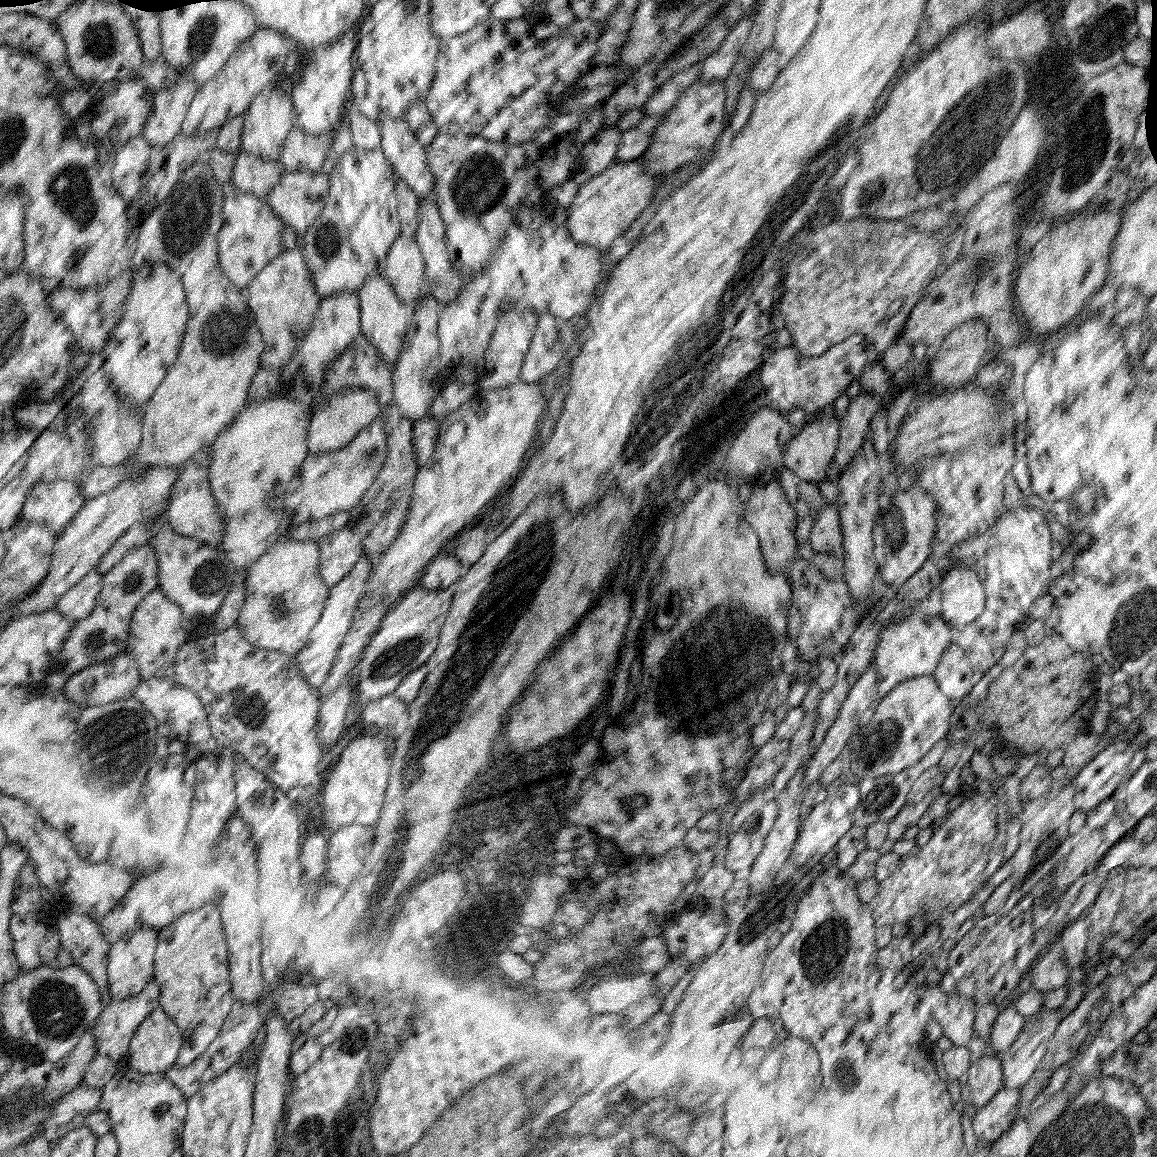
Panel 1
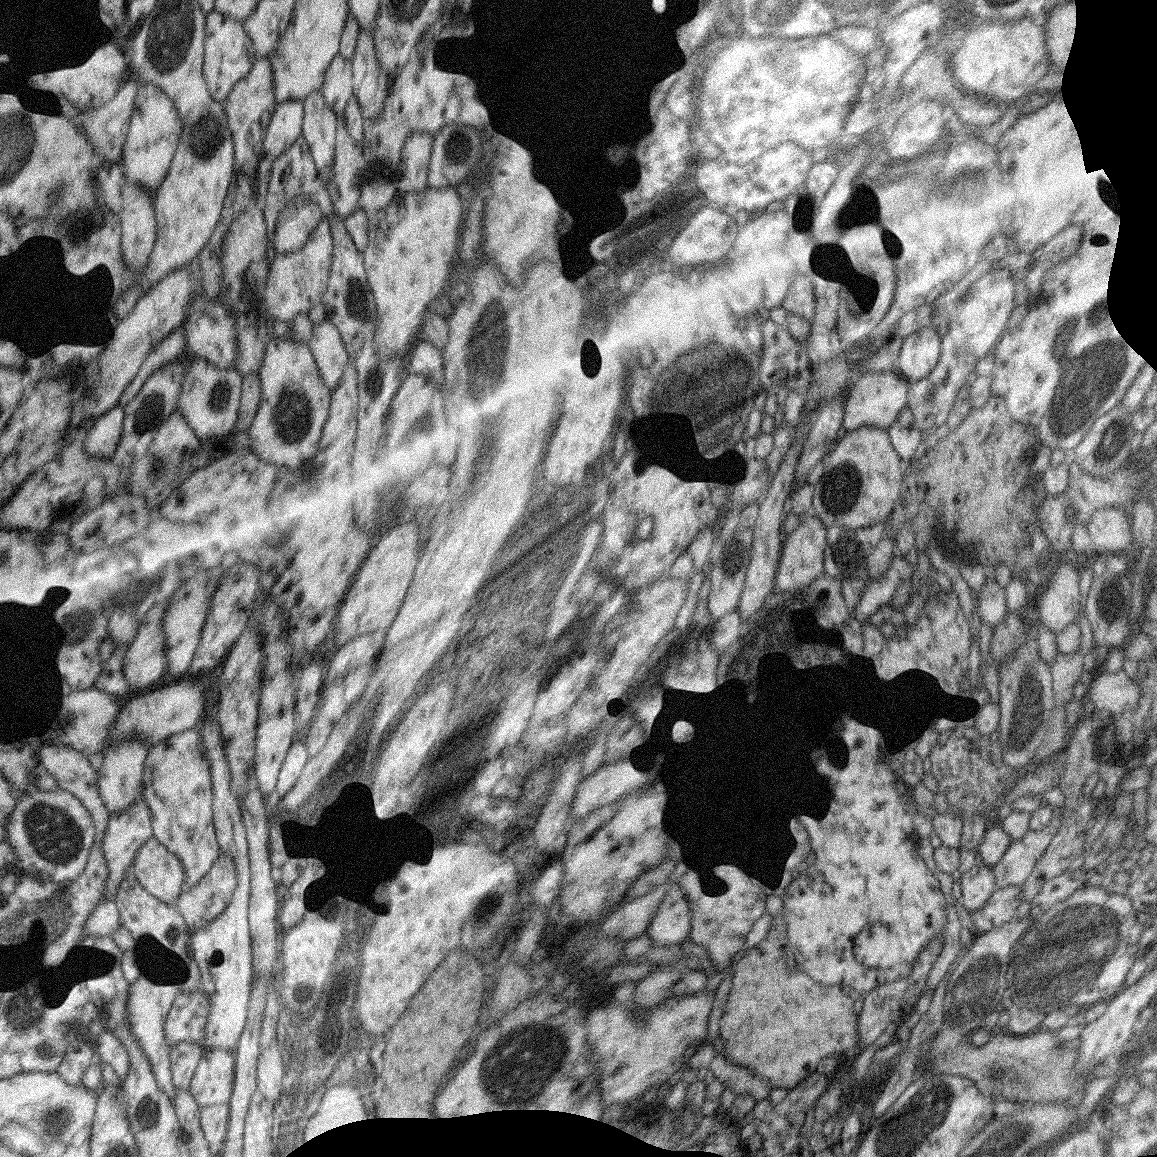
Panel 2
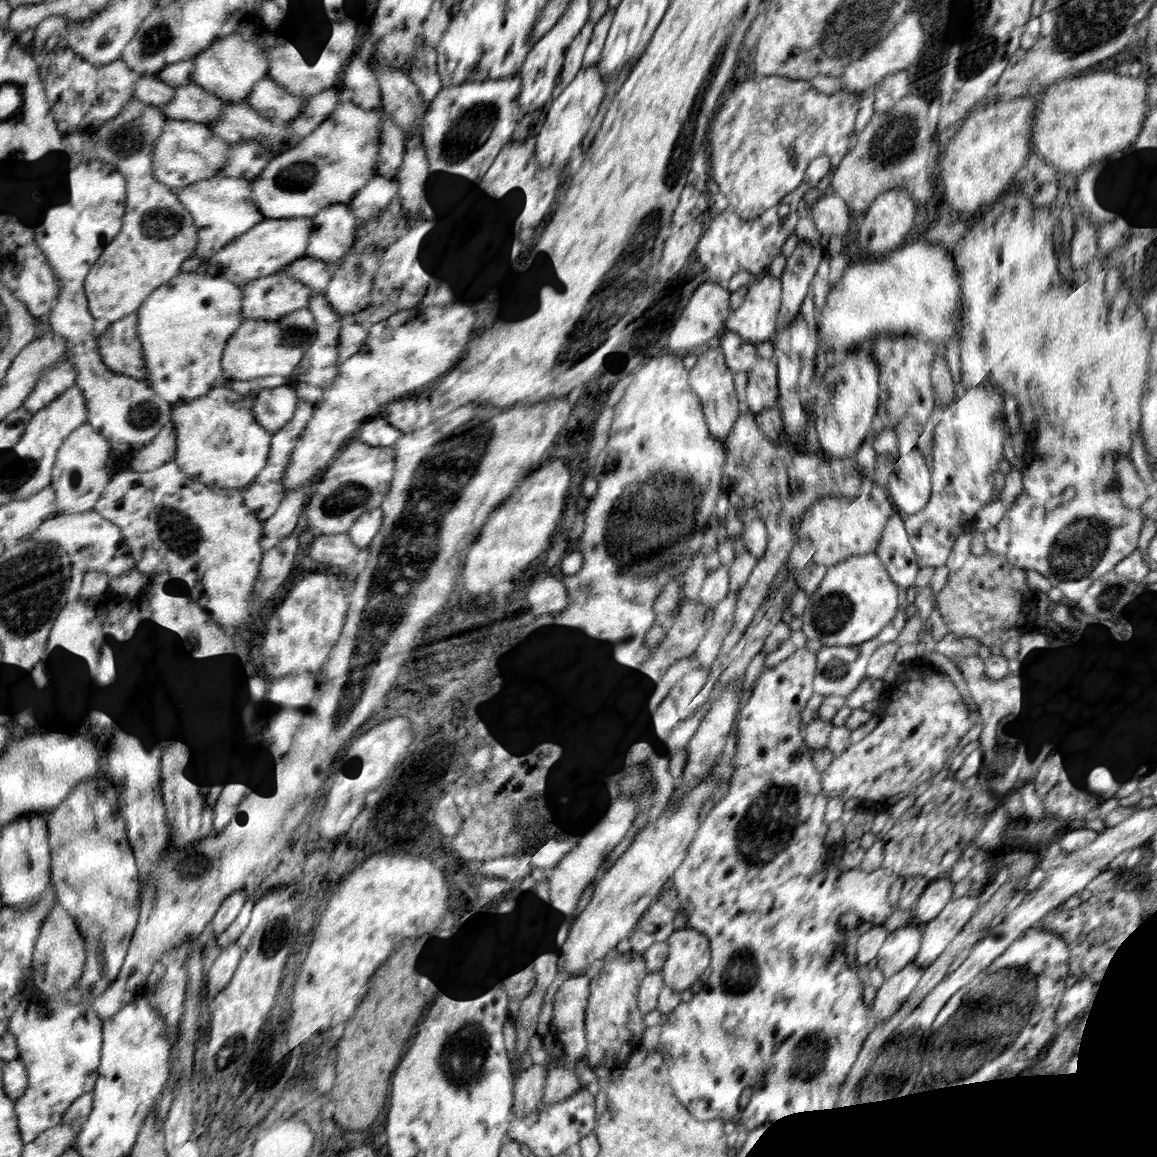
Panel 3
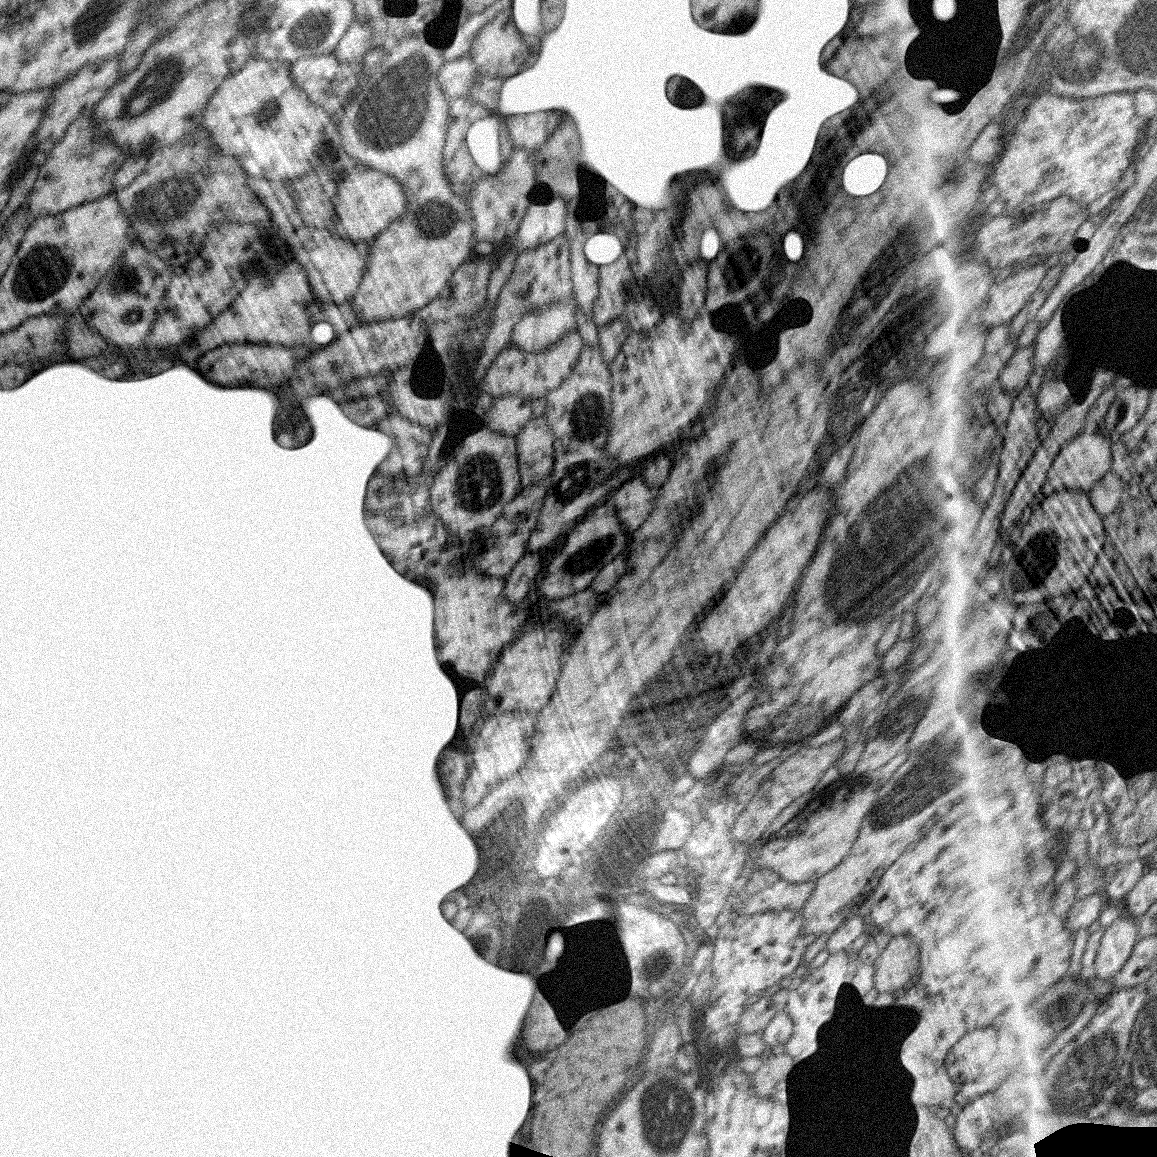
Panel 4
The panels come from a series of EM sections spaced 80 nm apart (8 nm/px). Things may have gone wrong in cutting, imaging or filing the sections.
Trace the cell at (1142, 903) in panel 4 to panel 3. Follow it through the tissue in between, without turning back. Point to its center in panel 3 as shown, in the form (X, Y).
(936, 897)

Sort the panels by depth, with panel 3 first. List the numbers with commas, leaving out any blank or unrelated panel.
3, 1, 2, 4

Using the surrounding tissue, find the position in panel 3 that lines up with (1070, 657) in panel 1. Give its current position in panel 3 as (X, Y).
(1011, 572)

